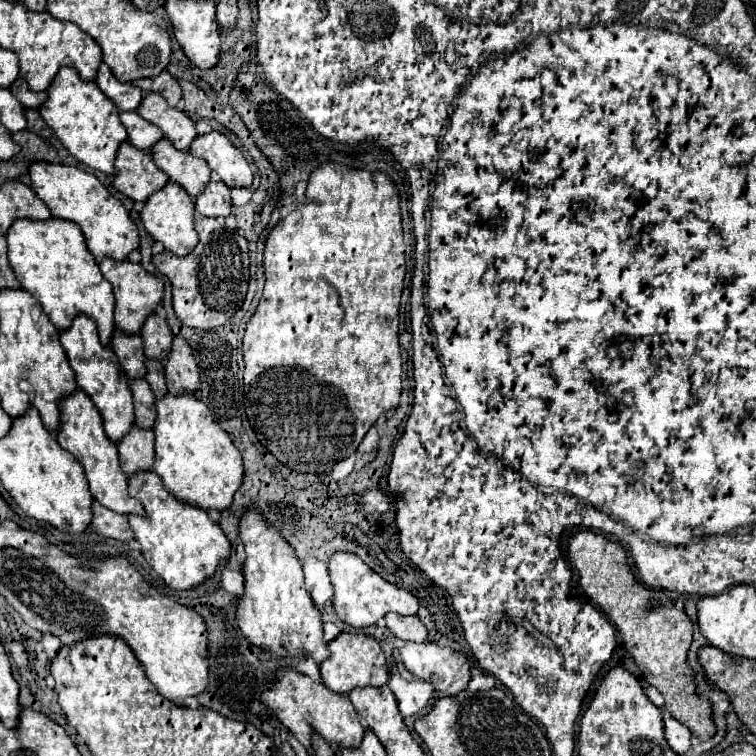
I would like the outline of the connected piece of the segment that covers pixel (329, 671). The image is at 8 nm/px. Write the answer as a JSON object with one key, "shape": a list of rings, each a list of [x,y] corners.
{"shape":[[[341,632],[335,640],[327,644],[331,656],[319,664],[321,680],[323,684],[333,690],[333,692],[349,692],[357,686],[383,686],[387,682],[389,670],[387,670],[387,660],[381,652],[381,646],[375,642],[375,638],[367,634],[351,634],[351,632]]]}

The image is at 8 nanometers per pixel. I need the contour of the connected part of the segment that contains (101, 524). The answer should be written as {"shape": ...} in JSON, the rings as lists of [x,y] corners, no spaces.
{"shape":[[[93,502],[91,506],[93,518],[91,518],[91,528],[107,538],[117,538],[117,540],[131,540],[133,532],[129,530],[127,516],[123,514],[113,514],[111,510],[105,510],[99,502]]]}

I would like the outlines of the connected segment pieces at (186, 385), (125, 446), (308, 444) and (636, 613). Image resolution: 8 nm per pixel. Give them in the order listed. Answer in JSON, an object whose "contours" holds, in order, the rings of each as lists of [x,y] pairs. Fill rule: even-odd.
{"contours":[[[[179,334],[173,336],[173,346],[165,360],[165,380],[171,394],[179,394],[183,390],[195,392],[199,386],[199,368],[193,360],[191,346]]],[[[133,426],[125,438],[115,442],[119,458],[121,458],[121,470],[125,470],[127,476],[141,472],[141,470],[151,470],[155,450],[153,450],[153,432]]],[[[323,162],[309,176],[307,192],[311,202],[297,204],[277,226],[269,232],[263,252],[265,268],[265,288],[259,300],[259,306],[245,328],[243,338],[243,360],[245,360],[245,412],[251,422],[251,428],[257,434],[257,440],[283,464],[299,472],[329,472],[337,460],[343,460],[355,454],[363,434],[375,424],[379,414],[399,404],[401,394],[401,352],[399,352],[399,304],[405,284],[405,242],[401,228],[401,206],[399,190],[395,182],[385,172],[359,170],[335,162]]],[[[583,530],[567,538],[567,558],[579,572],[579,582],[585,595],[609,622],[619,630],[625,650],[635,658],[645,680],[655,686],[665,698],[665,710],[685,724],[699,740],[709,740],[715,734],[709,700],[695,696],[691,682],[693,670],[687,666],[687,650],[693,638],[693,624],[683,610],[677,610],[667,590],[647,588],[635,574],[627,550],[601,534]]]]}

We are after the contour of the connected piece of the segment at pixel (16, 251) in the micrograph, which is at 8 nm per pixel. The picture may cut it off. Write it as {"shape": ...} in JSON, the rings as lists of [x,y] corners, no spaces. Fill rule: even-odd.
{"shape":[[[17,218],[5,238],[9,244],[9,264],[13,266],[15,278],[21,282],[25,292],[37,298],[51,322],[63,330],[77,314],[85,314],[97,322],[99,338],[107,346],[115,330],[115,296],[93,254],[87,250],[81,228],[61,218],[49,218],[45,222]]]}

